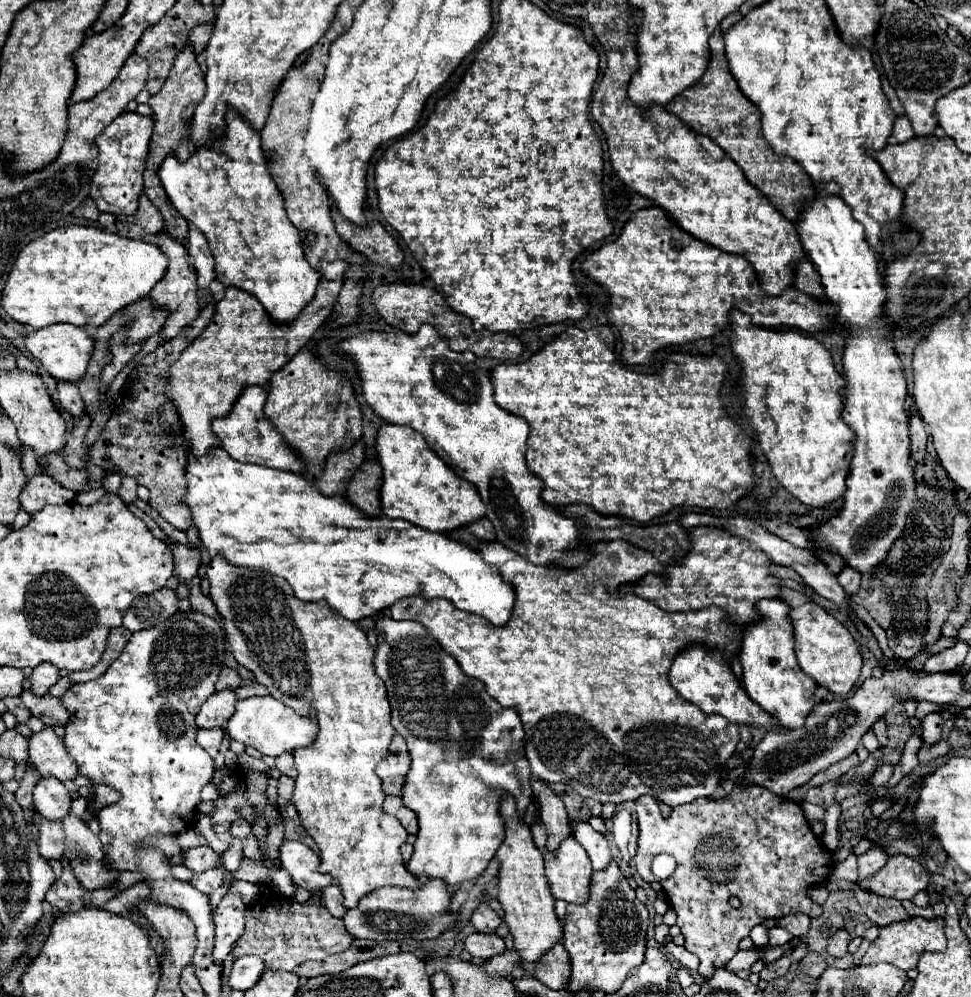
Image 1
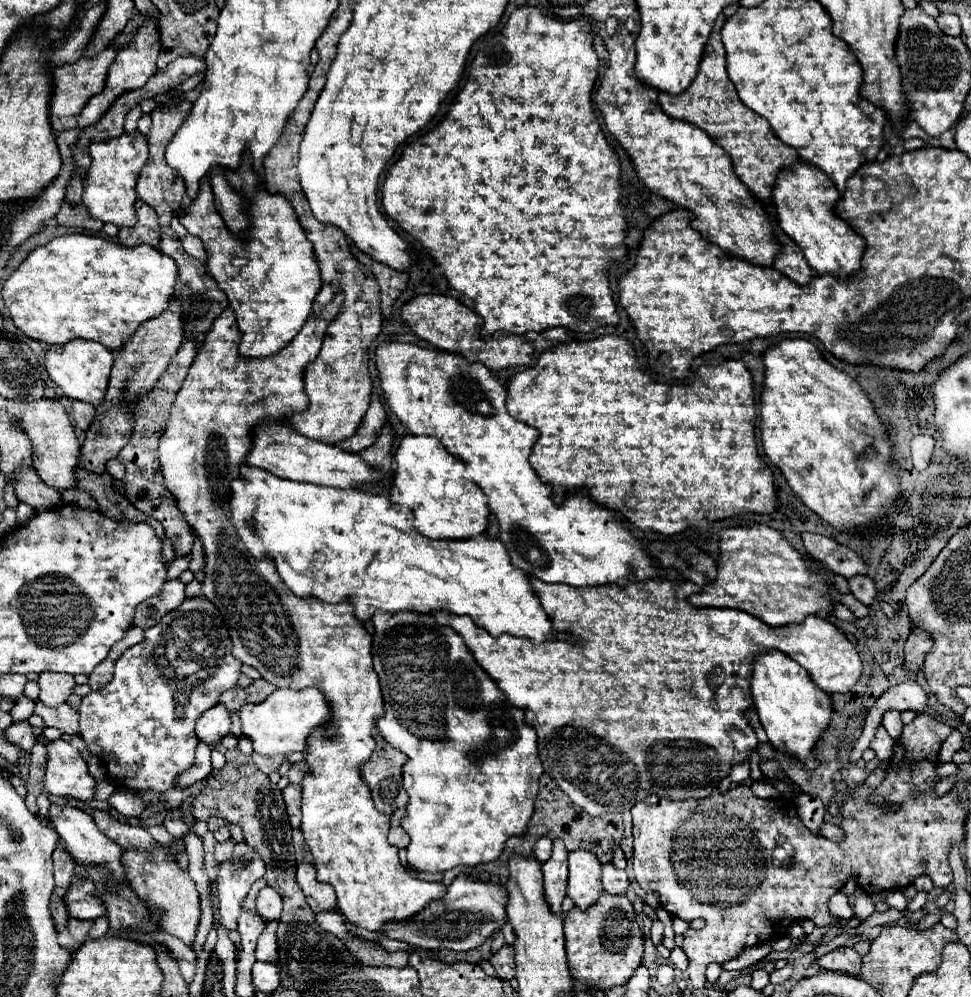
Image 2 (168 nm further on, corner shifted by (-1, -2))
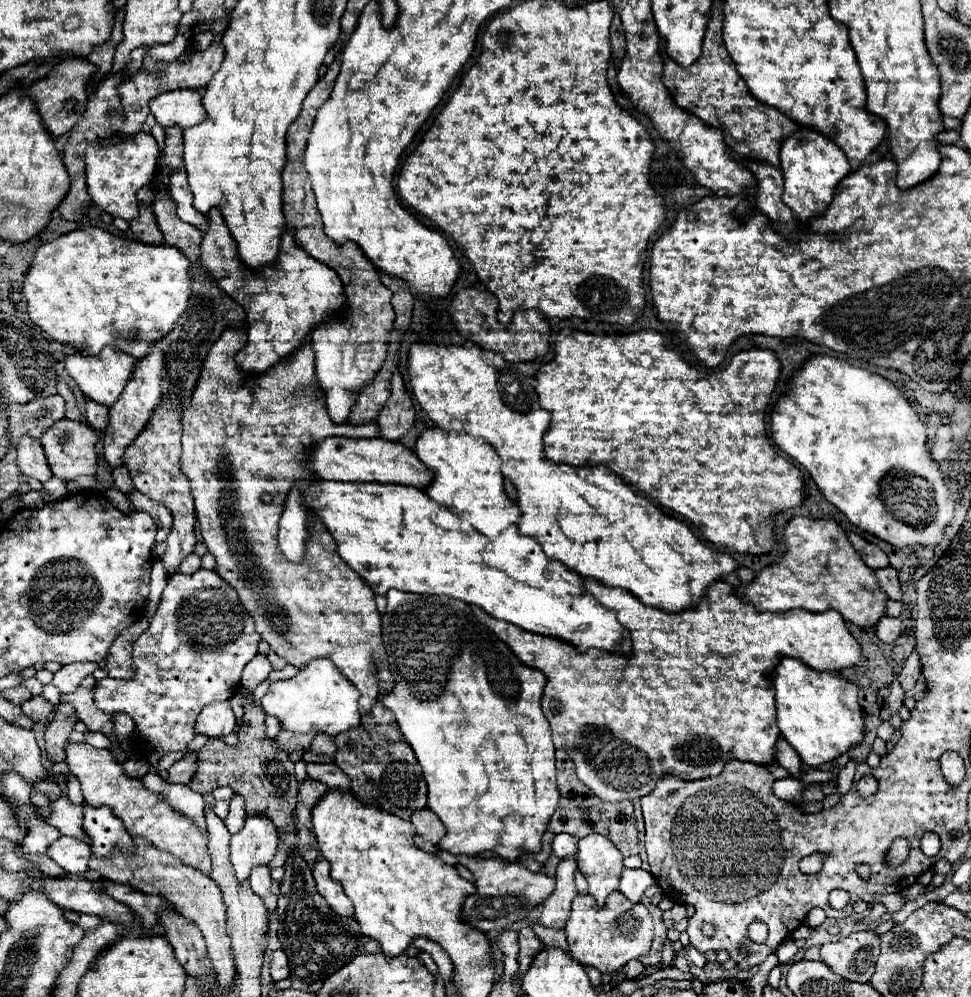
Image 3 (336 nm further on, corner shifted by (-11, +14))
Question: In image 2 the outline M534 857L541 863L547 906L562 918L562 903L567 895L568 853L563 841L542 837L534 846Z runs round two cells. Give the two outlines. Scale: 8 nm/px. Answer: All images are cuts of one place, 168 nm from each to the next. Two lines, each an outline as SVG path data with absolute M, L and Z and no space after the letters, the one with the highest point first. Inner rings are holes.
M542 837L537 840L534 846L534 857L539 863L547 861L551 857L553 841L550 838Z
M553 841L551 857L541 863L541 869L547 906L555 916L562 918L562 903L568 885L568 853L563 841Z

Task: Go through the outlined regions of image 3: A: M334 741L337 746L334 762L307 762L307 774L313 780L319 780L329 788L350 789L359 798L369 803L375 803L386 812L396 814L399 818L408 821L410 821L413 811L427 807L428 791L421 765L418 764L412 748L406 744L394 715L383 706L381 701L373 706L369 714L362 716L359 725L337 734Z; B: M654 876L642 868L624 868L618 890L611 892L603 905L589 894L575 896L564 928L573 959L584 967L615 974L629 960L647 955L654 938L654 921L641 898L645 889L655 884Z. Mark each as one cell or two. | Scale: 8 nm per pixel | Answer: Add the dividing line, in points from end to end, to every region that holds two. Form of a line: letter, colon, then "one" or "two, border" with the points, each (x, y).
A: two, border (334, 760), (334, 763), (349, 779), (350, 788)
B: two, border (617, 890), (632, 901), (639, 901)

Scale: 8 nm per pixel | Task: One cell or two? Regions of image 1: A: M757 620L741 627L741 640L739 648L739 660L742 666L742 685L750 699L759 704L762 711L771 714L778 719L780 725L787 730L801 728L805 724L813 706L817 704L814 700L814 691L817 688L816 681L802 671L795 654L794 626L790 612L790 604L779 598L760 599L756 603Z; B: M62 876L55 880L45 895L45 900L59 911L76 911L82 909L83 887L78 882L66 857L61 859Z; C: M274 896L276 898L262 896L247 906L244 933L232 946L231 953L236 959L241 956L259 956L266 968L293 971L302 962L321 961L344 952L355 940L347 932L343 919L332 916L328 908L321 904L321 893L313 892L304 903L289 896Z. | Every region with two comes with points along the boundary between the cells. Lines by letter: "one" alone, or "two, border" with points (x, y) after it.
A: one
B: one
C: one

